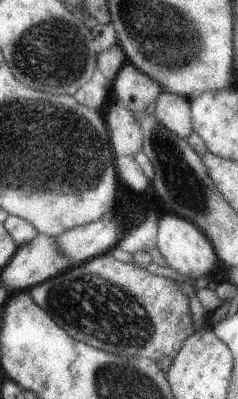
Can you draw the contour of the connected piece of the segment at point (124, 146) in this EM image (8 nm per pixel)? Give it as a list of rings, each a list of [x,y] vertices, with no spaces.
[[[114,102],[106,112],[105,123],[115,156],[134,156],[142,148],[142,133],[132,111]]]

